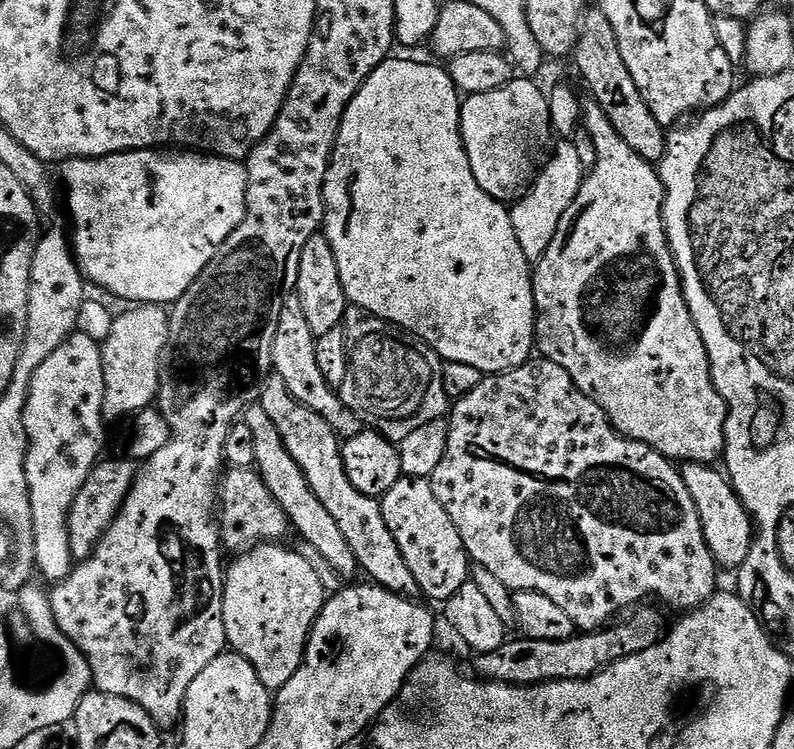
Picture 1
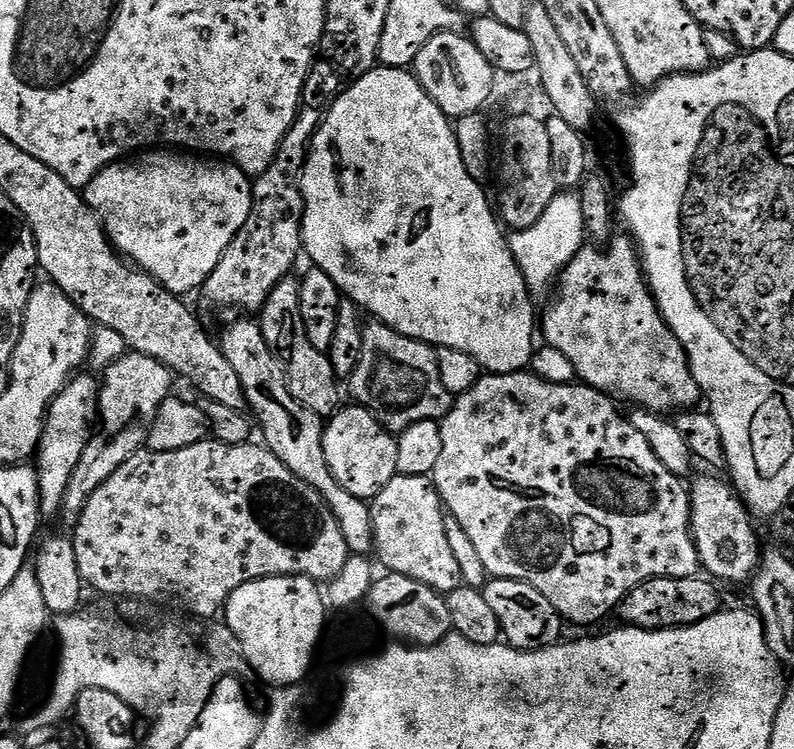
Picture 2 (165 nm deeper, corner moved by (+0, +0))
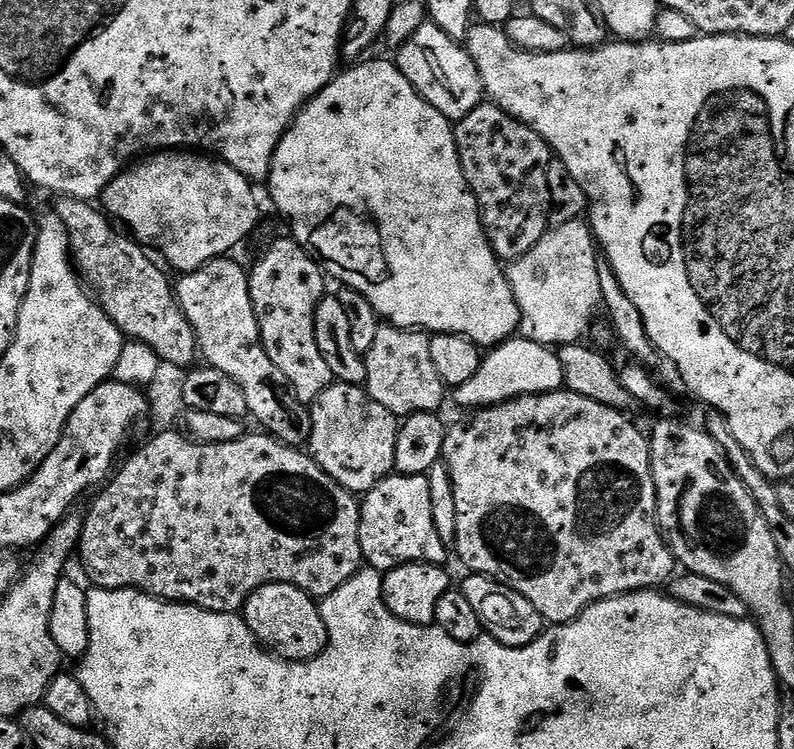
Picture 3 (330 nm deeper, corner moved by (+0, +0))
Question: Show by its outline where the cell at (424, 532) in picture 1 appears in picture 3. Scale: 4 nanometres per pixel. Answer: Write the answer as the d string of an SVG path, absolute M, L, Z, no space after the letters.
M393 474L385 476L368 492L363 493L360 506L360 545L367 567L377 568L382 574L403 564L439 564L445 563L449 549L438 538L438 530L434 527L434 513L430 507L430 482L427 475L401 476Z

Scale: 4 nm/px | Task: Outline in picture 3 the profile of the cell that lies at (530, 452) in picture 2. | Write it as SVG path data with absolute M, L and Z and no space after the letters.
M561 390L541 396L519 396L489 408L477 408L469 416L472 416L469 420L464 420L453 428L451 425L445 431L442 457L442 463L450 470L450 482L454 486L454 510L458 510L454 552L460 555L460 560L468 567L469 573L489 576L491 580L510 586L515 592L522 594L526 602L531 602L534 610L538 610L538 614L542 614L545 622L552 626L569 624L600 600L625 596L627 592L655 589L664 579L667 581L673 575L674 557L656 523L656 491L648 449L649 437L645 433L643 436L627 420L629 417L623 411L602 405L591 398L584 398L581 394Z

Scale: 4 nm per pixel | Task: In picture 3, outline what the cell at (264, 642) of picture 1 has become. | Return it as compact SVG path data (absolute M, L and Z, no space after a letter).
M267 584L249 596L242 609L244 621L263 647L286 660L310 660L328 645L320 605L307 592L289 584Z

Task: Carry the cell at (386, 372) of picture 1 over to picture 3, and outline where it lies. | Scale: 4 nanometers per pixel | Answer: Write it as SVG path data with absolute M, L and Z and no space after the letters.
M381 326L374 337L374 346L364 356L366 391L378 406L386 406L397 418L419 412L439 413L444 404L446 385L438 378L430 358L430 339L423 331L395 326Z

